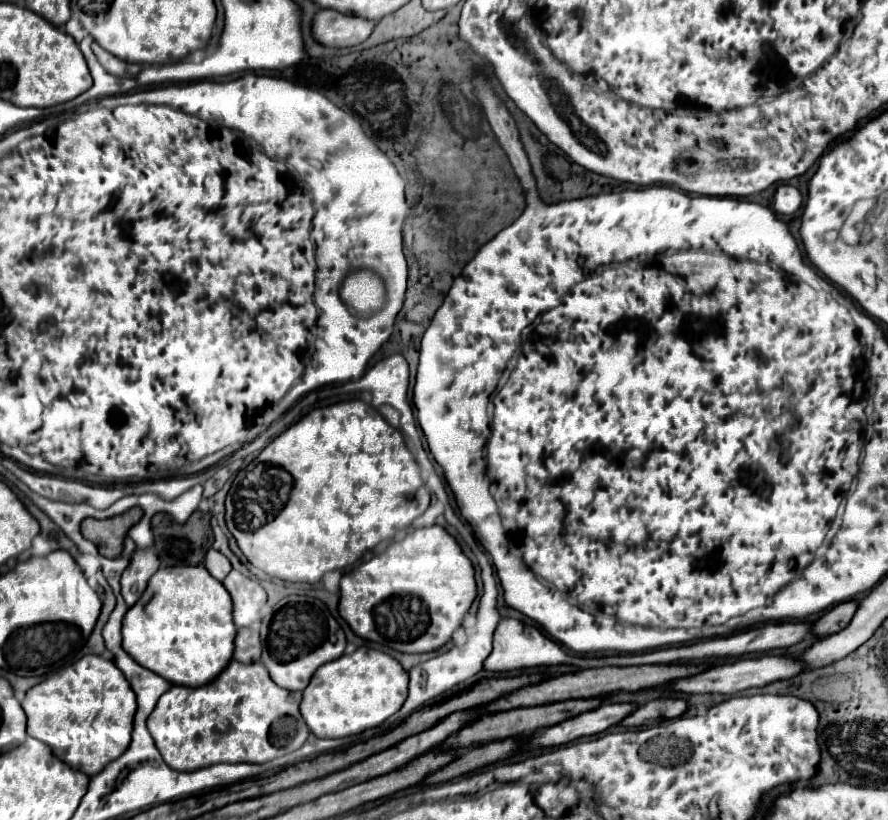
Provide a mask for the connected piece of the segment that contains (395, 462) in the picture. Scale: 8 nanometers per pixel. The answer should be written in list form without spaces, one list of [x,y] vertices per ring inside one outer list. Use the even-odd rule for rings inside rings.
[[[351,399],[351,401],[343,401],[343,403],[335,403],[329,407],[319,407],[313,409],[309,415],[305,415],[299,423],[295,423],[293,427],[289,427],[287,431],[283,431],[275,441],[271,441],[255,461],[251,461],[245,469],[241,469],[235,475],[235,481],[227,493],[227,501],[225,501],[225,521],[227,527],[231,531],[231,535],[237,539],[239,549],[243,551],[243,555],[247,557],[247,561],[251,565],[255,565],[257,569],[265,571],[271,577],[279,577],[285,581],[307,581],[307,583],[317,583],[327,571],[335,571],[335,569],[343,569],[345,565],[355,563],[363,551],[375,547],[379,541],[393,537],[399,529],[405,529],[415,517],[419,517],[427,507],[429,507],[431,495],[429,491],[423,487],[423,481],[419,477],[419,465],[413,459],[413,455],[409,453],[409,449],[405,447],[403,435],[399,431],[395,431],[371,405],[363,403],[361,399]],[[261,511],[263,515],[273,515],[267,523],[261,525]]]

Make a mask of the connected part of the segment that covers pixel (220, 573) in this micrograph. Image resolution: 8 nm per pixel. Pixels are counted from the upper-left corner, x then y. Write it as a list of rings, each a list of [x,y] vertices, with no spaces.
[[[213,547],[205,553],[205,569],[215,577],[215,579],[219,579],[219,581],[223,581],[223,577],[231,571],[231,563],[229,563],[229,559],[223,555],[223,553],[219,553],[219,551],[215,551]]]

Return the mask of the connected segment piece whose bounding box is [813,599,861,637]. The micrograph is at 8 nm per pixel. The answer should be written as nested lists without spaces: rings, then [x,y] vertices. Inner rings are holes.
[[[853,599],[853,601],[843,601],[839,605],[835,605],[825,615],[819,617],[819,621],[813,627],[813,633],[827,637],[827,635],[833,635],[833,633],[841,631],[853,619],[855,611],[859,609],[859,603],[861,603],[859,599]]]

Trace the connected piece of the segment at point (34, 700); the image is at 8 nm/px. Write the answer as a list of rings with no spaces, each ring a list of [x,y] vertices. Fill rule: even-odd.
[[[85,655],[77,663],[59,667],[59,671],[57,669],[51,671],[43,681],[26,692],[21,705],[27,715],[29,737],[43,741],[45,745],[51,747],[55,757],[59,757],[71,769],[83,771],[89,777],[101,773],[107,763],[121,757],[121,753],[129,747],[133,737],[133,719],[137,711],[135,693],[129,687],[123,673],[117,669],[117,665],[99,655]]]

